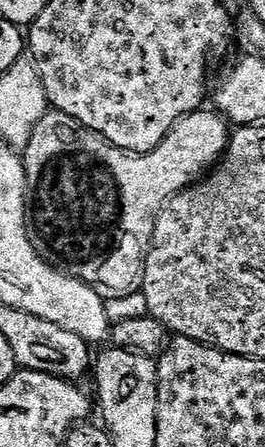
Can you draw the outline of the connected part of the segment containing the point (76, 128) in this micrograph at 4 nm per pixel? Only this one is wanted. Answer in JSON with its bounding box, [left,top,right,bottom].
[23,111,230,299]

